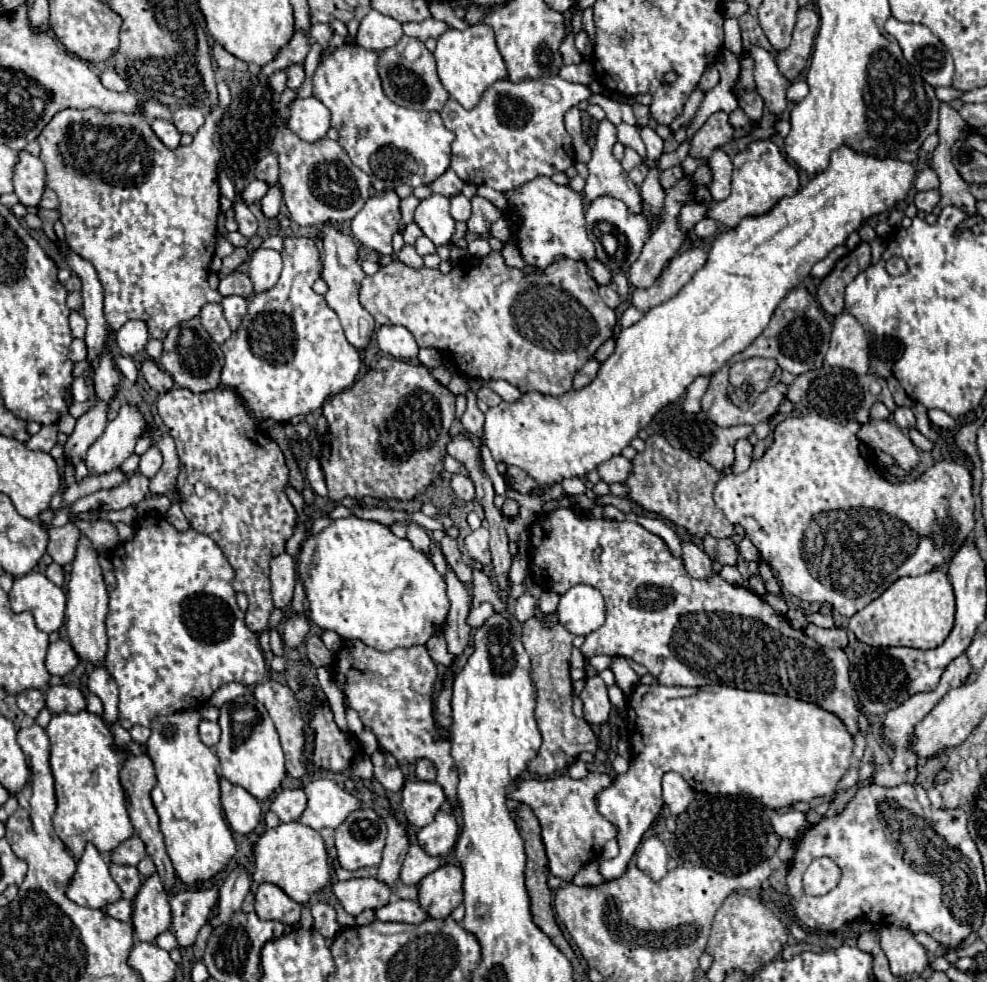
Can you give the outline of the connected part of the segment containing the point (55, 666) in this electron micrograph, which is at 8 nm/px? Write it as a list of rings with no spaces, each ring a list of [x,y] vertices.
[[[56,640],[50,644],[48,648],[48,656],[46,656],[46,668],[50,674],[54,676],[66,676],[68,672],[72,672],[76,668],[76,664],[80,662],[78,654],[74,652],[70,642],[64,640]]]

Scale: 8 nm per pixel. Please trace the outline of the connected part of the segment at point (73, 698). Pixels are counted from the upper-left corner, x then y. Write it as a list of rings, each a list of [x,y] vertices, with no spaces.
[[[52,686],[46,694],[46,706],[52,714],[78,714],[86,710],[86,696],[74,686]]]

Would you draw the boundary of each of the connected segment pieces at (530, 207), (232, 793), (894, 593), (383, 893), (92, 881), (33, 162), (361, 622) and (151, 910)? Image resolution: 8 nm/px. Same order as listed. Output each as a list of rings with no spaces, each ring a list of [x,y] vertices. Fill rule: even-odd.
[[[536,176],[514,192],[504,192],[504,196],[508,200],[508,212],[518,220],[514,226],[514,238],[524,262],[548,268],[562,256],[582,262],[596,260],[594,244],[586,236],[586,204],[580,192],[572,190],[570,186],[560,186],[548,176]]]
[[[220,778],[222,808],[230,828],[236,834],[250,834],[260,822],[260,802],[244,788]]]
[[[932,570],[914,578],[898,578],[884,594],[856,612],[846,628],[868,646],[908,646],[930,650],[938,648],[950,634],[954,626],[954,612],[954,592],[948,576],[940,570]]]
[[[374,876],[336,882],[332,886],[332,890],[338,896],[342,908],[352,916],[362,914],[366,908],[386,906],[390,902],[392,892],[394,892],[394,888],[390,888],[388,884],[382,884]]]
[[[92,844],[86,846],[82,858],[78,860],[78,868],[66,896],[78,906],[98,910],[122,898],[122,890],[108,872],[108,862]]]
[[[20,152],[20,162],[14,168],[14,192],[24,206],[38,206],[46,188],[46,170],[40,158]]]
[[[356,516],[334,520],[320,534],[312,534],[304,540],[298,570],[304,578],[312,622],[322,630],[338,632],[346,640],[362,640],[378,652],[426,644],[426,640],[446,624],[450,604],[444,578],[432,566],[428,554],[416,550],[408,538],[396,538],[390,528],[380,522],[360,520]]]
[[[152,874],[138,890],[134,900],[134,934],[140,942],[154,942],[158,934],[170,928],[172,910],[168,892],[158,874]]]

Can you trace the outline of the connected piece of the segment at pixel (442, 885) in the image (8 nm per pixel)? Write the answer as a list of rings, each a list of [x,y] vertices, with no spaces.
[[[444,864],[430,872],[420,882],[418,902],[432,918],[446,918],[462,902],[462,870]]]

